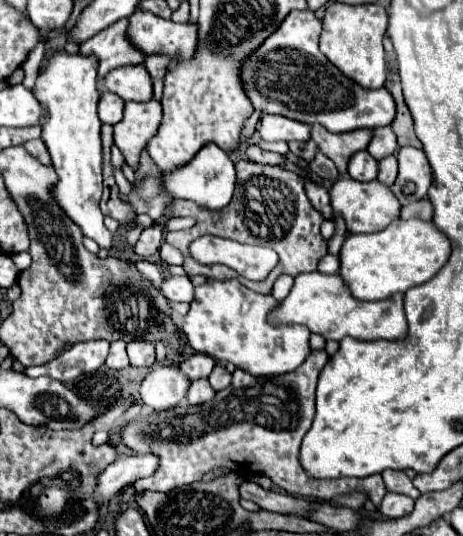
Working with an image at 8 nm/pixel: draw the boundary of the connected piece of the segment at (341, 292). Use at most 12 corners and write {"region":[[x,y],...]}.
{"region":[[302,273],[268,315],[324,339],[402,339],[402,295],[364,303]]}

